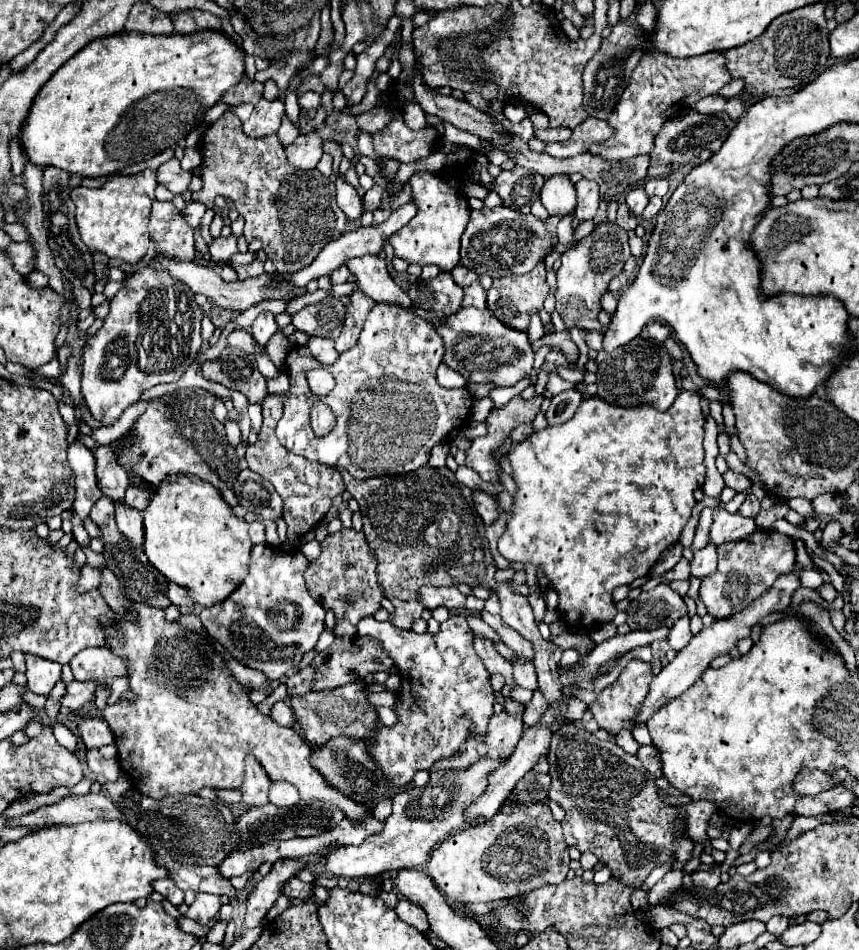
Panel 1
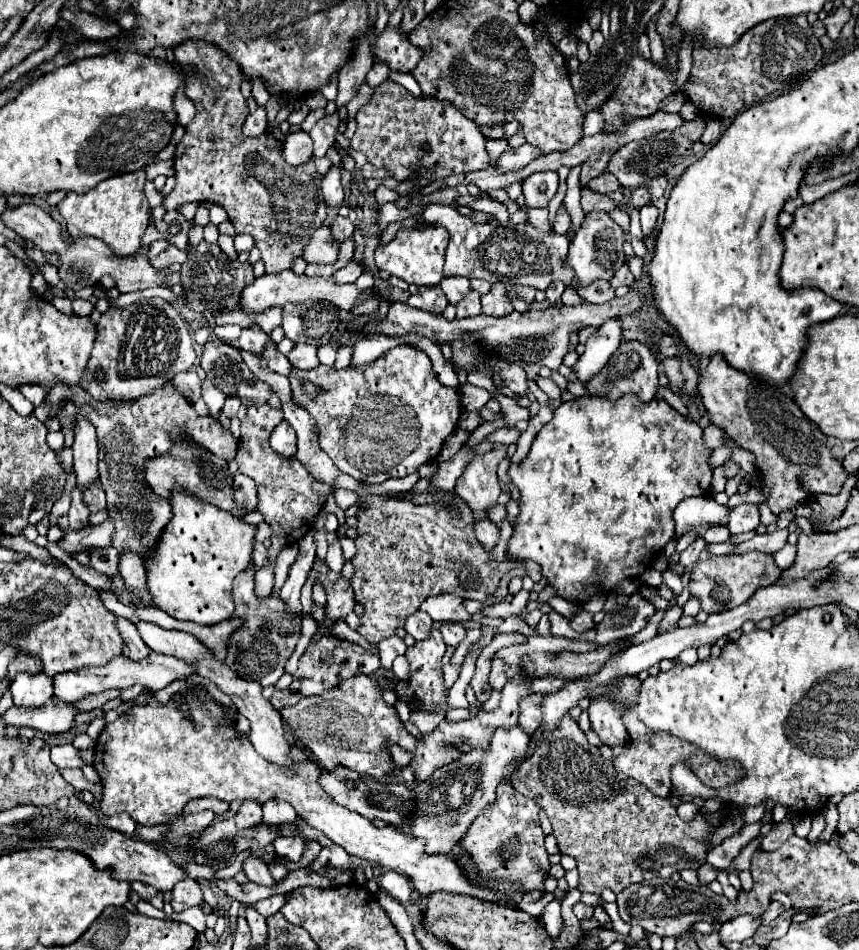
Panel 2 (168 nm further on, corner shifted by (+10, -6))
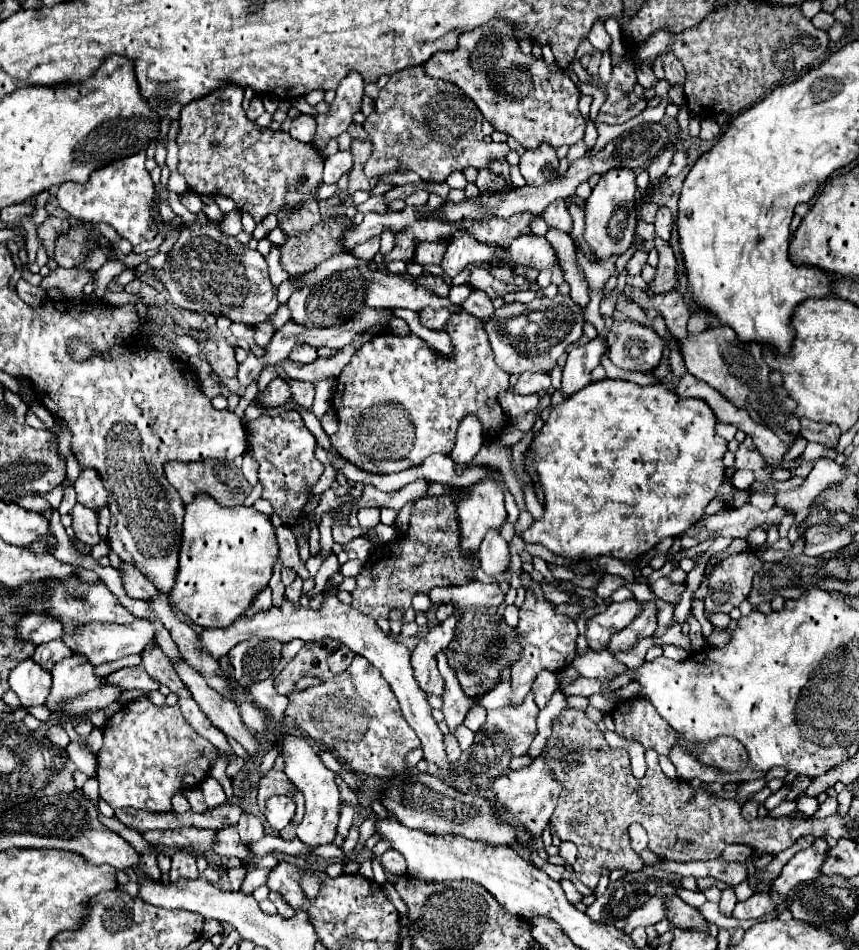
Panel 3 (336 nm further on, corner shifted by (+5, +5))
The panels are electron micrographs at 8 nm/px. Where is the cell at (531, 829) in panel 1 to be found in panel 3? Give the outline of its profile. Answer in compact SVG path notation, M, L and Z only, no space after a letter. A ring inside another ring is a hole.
M540 753L540 761L532 761L530 765L518 769L518 771L508 771L508 773L500 775L492 785L492 795L496 801L500 801L502 809L512 813L516 817L516 821L526 831L530 831L534 837L540 837L546 823L550 821L560 791L562 791L562 783L558 783L552 769L548 767L546 753Z

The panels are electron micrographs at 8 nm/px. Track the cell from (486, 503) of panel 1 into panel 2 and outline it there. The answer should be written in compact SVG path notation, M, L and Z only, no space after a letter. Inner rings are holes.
M485 518L485 520L481 520L481 522L475 522L475 536L477 536L477 540L481 542L481 546L485 548L485 550L491 550L495 544L497 544L497 540L499 540L499 530L497 530L497 526L489 520L489 518Z

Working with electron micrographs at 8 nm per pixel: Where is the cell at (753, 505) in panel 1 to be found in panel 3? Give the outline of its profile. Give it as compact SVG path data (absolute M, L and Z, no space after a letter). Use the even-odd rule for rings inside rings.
M758 491L758 493L754 493L750 497L750 503L756 505L756 507L760 507L760 509L770 509L770 507L774 507L776 499L772 495L766 495L764 491Z

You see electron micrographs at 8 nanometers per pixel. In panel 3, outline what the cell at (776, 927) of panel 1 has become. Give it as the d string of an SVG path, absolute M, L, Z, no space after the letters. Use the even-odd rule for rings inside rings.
M816 839L808 849L798 851L784 865L780 877L774 881L772 891L770 891L776 905L780 905L798 883L808 881L808 879L816 879L820 875L820 867L824 863L826 851L828 851L828 843L824 839Z

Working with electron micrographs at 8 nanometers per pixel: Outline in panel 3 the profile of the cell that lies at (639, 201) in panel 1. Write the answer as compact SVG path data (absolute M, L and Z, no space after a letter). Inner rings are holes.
M668 145L654 161L652 161L652 165L648 167L648 173L650 173L650 181L656 181L656 179L660 179L660 177L664 177L664 173L666 173L666 169L668 169L668 165L670 165L670 161L672 161L672 155L674 155L674 145Z

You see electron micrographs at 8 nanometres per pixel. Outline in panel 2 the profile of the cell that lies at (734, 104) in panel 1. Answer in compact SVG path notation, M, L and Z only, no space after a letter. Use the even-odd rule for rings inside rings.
M709 118L707 128L701 136L701 142L703 144L713 144L713 142L719 140L719 136L721 136L721 120L719 118Z

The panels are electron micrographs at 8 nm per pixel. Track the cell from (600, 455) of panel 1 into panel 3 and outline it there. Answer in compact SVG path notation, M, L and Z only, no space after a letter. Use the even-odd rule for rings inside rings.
M602 379L602 381L594 381L594 383L586 385L584 389L580 389L572 397L564 399L558 407L554 407L550 411L548 421L544 423L542 431L538 433L538 437L532 443L530 455L536 463L540 483L542 483L546 497L544 497L544 517L540 521L532 523L532 527L524 531L524 541L526 543L540 543L546 549L550 549L552 553L562 555L562 557L570 557L574 561L584 561L584 559L592 559L592 557L600 557L600 555L610 555L610 557L616 557L622 561L634 561L640 555L644 555L646 551L650 551L662 539L682 535L686 529L690 529L692 523L702 519L706 505L718 495L718 489L722 485L722 473L724 473L722 455L726 453L726 447L724 447L726 439L722 439L714 431L716 423L718 423L718 419L714 417L714 411L706 405L706 401L678 397L672 389L668 389L662 383L636 385L630 381Z

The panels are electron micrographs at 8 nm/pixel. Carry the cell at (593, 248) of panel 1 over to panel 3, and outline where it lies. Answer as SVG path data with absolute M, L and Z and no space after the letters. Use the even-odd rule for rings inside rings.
M614 169L604 173L598 185L592 189L590 199L586 201L586 233L584 239L588 241L590 249L596 253L596 259L608 259L612 255L622 255L630 249L634 241L636 229L636 201L638 201L638 187L636 187L636 173L632 169Z

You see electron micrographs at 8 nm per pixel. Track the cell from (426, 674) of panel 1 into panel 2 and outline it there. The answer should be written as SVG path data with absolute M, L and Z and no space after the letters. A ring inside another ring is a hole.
M431 630L427 640L415 642L407 648L405 658L409 660L409 688L419 702L433 702L439 710L447 710L447 688L443 680L443 654L447 646L441 630Z

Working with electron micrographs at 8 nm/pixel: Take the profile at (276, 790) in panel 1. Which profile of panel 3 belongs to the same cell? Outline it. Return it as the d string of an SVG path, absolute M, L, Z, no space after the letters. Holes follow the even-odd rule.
M272 795L266 801L266 821L272 831L282 831L294 819L296 805L286 795Z

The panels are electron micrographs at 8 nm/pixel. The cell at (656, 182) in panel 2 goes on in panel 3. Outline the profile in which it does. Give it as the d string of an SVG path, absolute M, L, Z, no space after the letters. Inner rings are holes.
M676 151L672 163L670 163L668 171L666 171L666 177L676 177L676 175L686 167L686 163L688 163L688 155L686 155L686 151Z

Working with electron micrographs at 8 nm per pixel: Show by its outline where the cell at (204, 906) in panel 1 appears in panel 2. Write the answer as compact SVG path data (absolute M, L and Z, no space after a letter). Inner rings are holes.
M191 878L181 880L175 888L173 888L173 910L175 912L183 912L187 908L193 906L201 906L203 904L203 892L199 888L199 884Z

